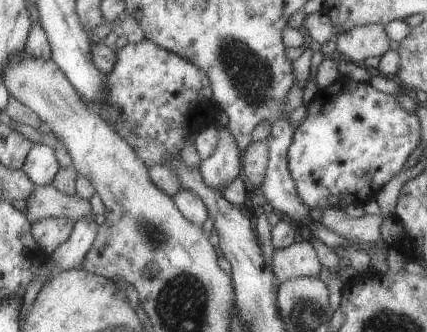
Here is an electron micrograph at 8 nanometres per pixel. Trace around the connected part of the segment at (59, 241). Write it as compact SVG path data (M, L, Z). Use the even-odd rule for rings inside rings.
M47 217L47 221L35 221L33 238L46 257L55 252L71 236L74 223L66 218Z

